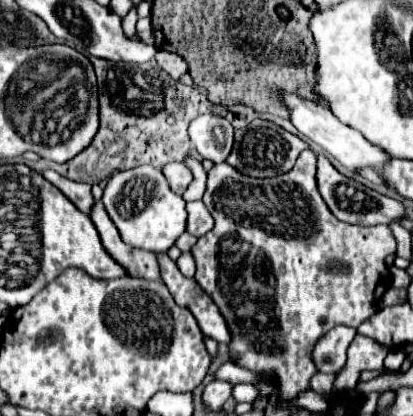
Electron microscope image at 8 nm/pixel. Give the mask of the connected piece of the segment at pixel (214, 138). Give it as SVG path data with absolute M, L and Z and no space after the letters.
M201 114L189 124L189 138L195 150L201 154L201 158L209 158L211 162L225 162L225 156L229 156L233 146L233 126L223 116L215 114Z

